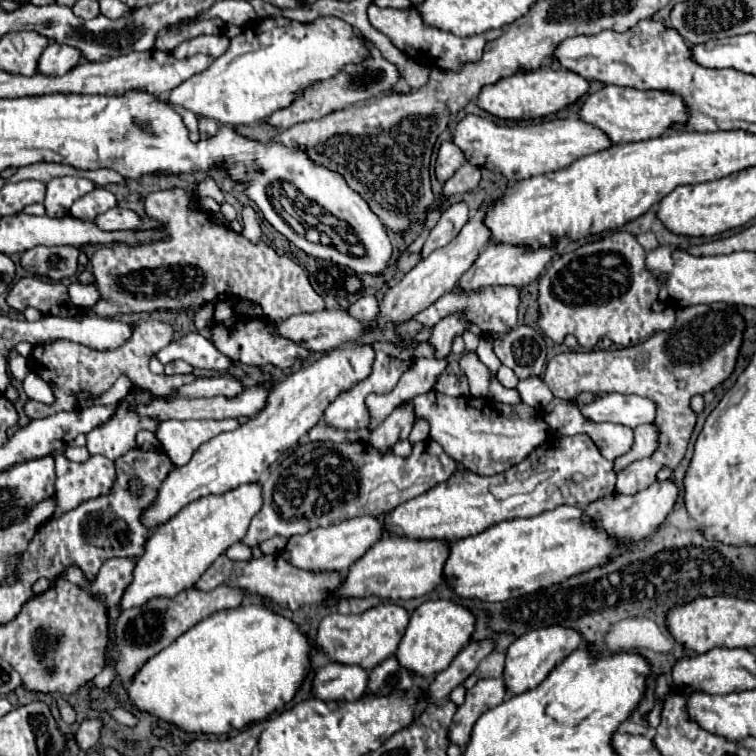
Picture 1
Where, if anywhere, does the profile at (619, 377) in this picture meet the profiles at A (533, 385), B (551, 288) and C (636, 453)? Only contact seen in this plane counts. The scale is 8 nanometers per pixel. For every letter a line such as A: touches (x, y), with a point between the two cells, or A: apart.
A: touches (547, 386)
B: touches (651, 334)
C: touches (645, 456)

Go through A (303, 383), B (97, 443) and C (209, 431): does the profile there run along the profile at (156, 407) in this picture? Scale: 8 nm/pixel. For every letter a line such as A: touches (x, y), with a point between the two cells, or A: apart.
A: touches (265, 403)
B: touches (144, 404)
C: touches (199, 419)

